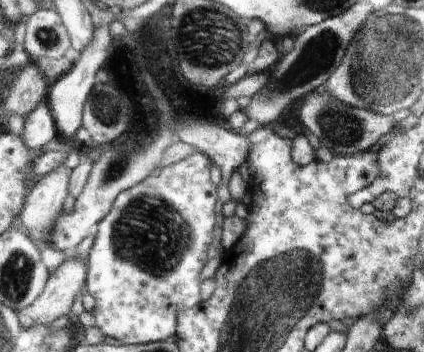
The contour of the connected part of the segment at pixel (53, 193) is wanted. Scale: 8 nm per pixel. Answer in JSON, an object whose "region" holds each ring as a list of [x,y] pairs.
{"region":[[[65,165],[59,166],[51,174],[39,177],[37,184],[29,189],[29,206],[25,206],[25,212],[21,213],[21,223],[27,226],[29,238],[40,241],[51,247],[51,236],[55,232],[57,220],[63,214],[65,200],[68,195],[67,185],[69,171]]]}

